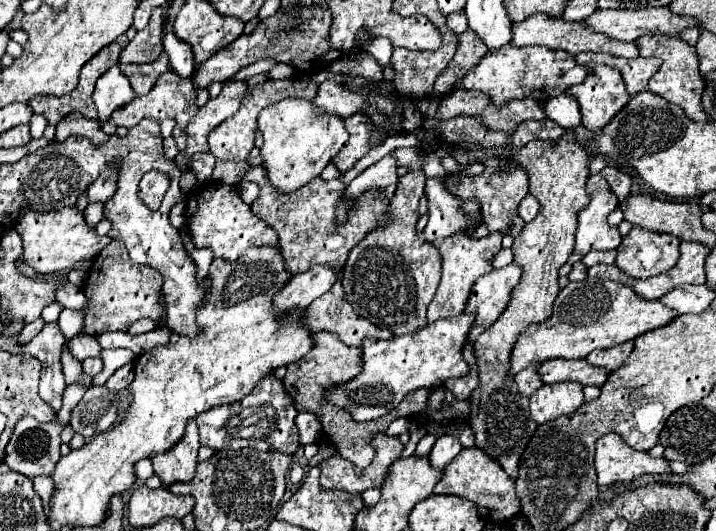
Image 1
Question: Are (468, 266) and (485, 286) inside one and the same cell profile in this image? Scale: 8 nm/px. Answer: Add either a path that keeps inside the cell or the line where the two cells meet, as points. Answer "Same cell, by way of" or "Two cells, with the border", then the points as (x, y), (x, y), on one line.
Two cells, with the border (465, 312), (474, 283), (482, 275), (493, 271), (493, 268)

